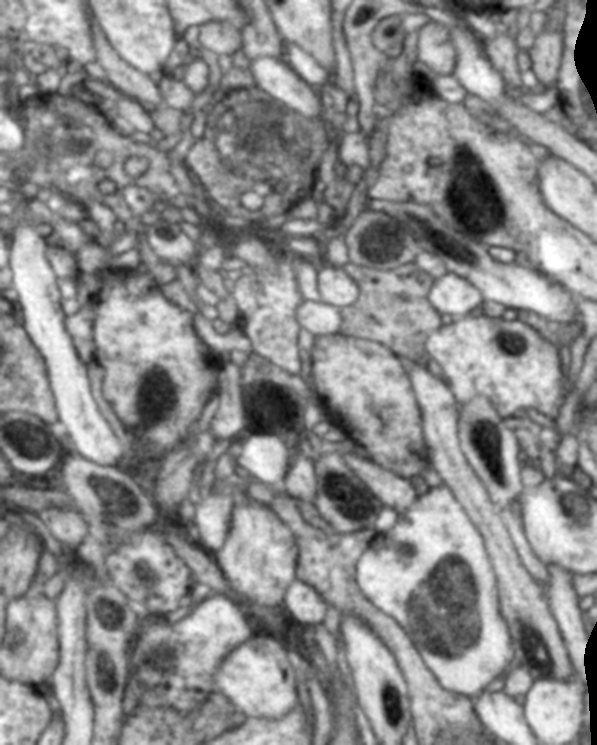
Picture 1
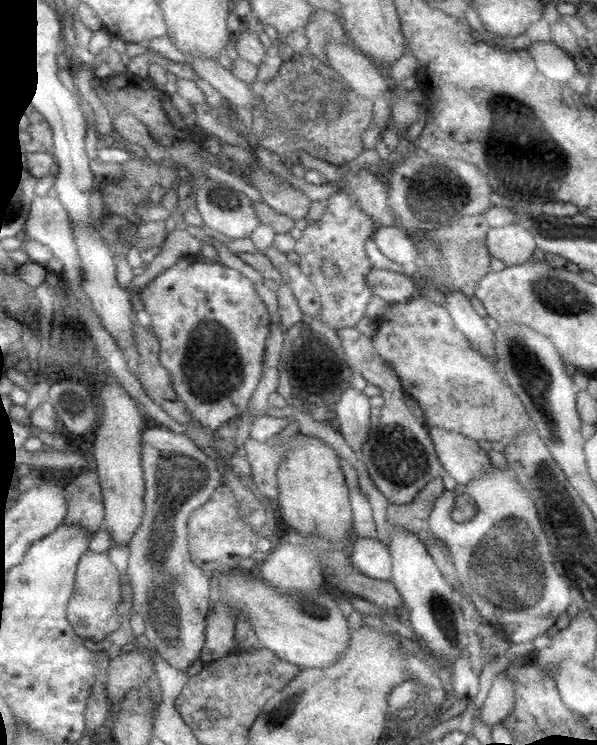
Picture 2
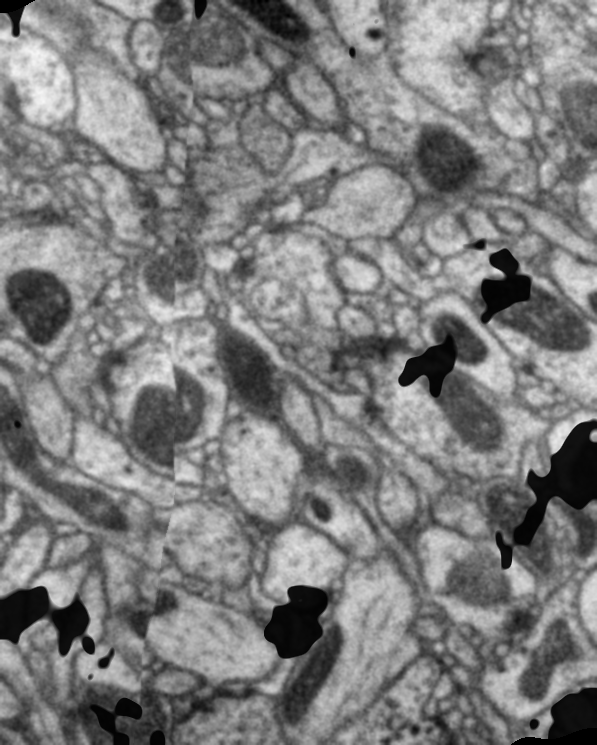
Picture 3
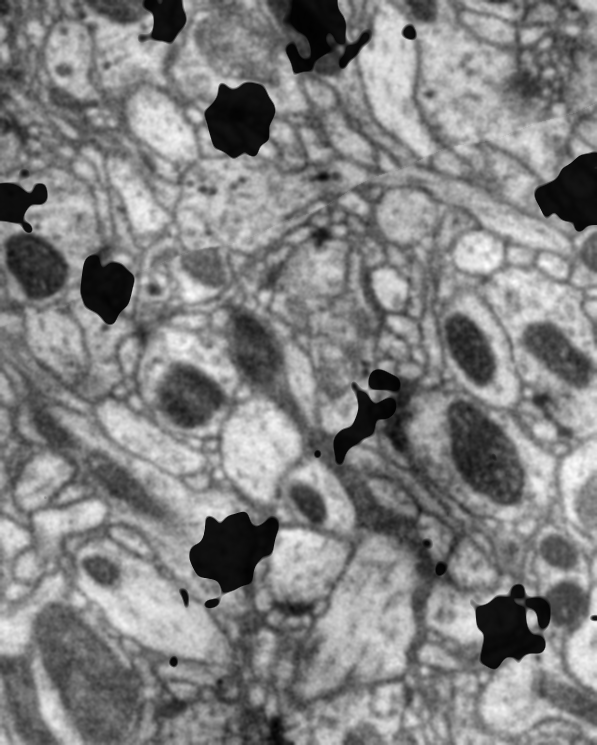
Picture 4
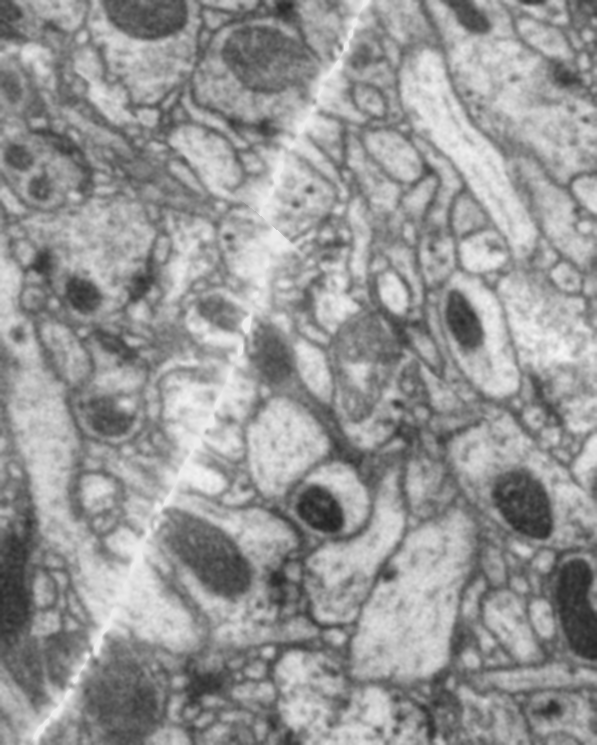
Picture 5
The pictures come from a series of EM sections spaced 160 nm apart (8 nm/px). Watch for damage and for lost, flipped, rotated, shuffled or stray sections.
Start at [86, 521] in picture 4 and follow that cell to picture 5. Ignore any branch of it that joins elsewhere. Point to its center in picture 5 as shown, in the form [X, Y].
[126, 543]

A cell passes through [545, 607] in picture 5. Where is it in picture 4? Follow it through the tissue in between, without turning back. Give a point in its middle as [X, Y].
[471, 618]

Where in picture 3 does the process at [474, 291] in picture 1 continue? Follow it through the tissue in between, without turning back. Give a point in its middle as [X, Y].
[447, 234]

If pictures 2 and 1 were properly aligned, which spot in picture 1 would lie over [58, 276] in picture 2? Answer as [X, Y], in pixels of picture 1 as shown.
[3, 309]

